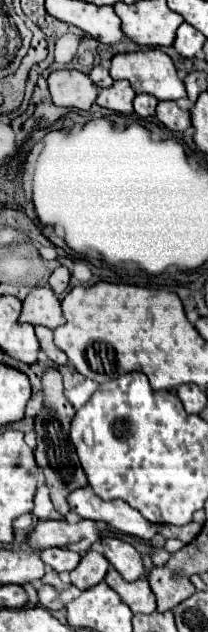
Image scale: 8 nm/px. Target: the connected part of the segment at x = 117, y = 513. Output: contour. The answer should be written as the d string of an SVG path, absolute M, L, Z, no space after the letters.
M89 486L71 492L69 506L81 518L105 522L109 528L141 540L153 540L159 534L159 526L145 520L135 508L129 508L129 504L125 504L123 500L103 502L99 496L95 496L95 492L91 492Z

